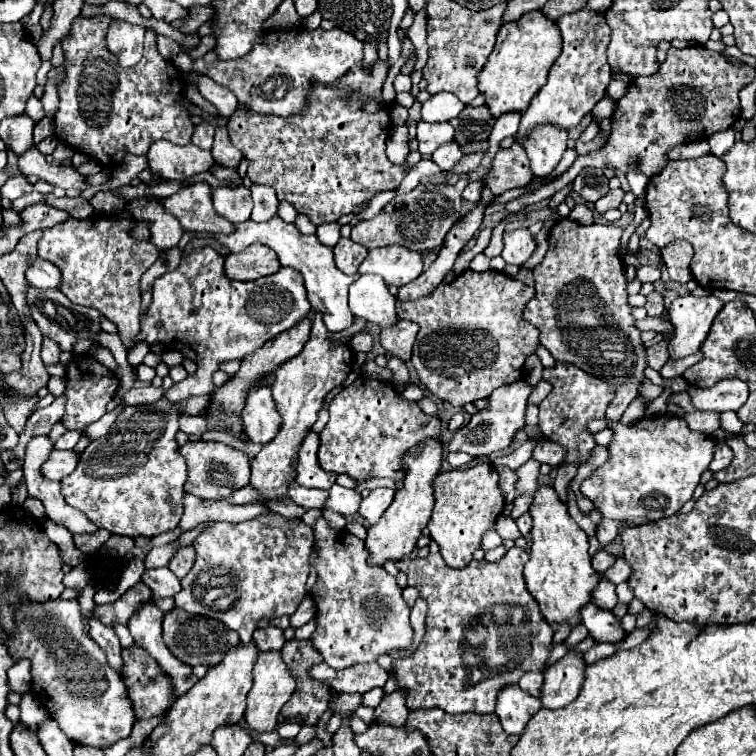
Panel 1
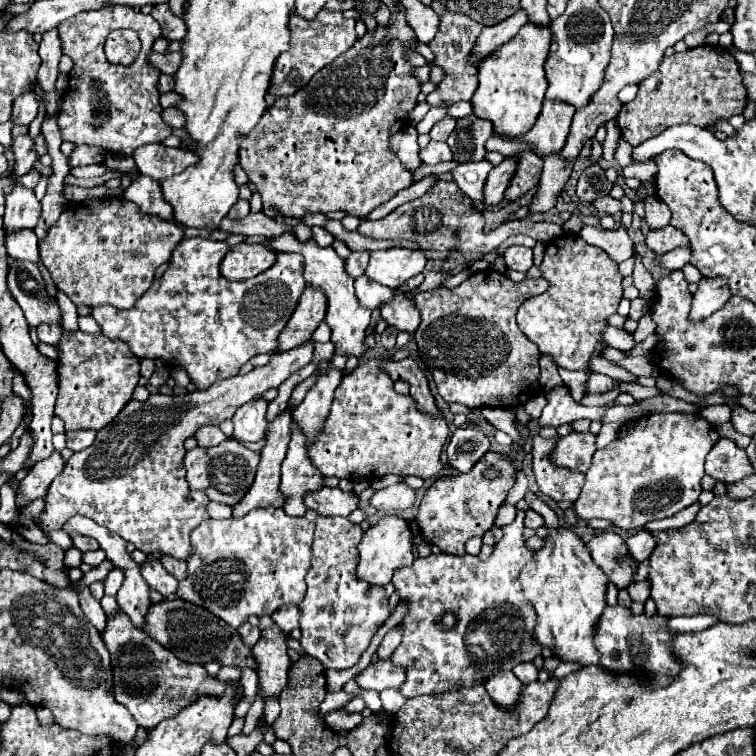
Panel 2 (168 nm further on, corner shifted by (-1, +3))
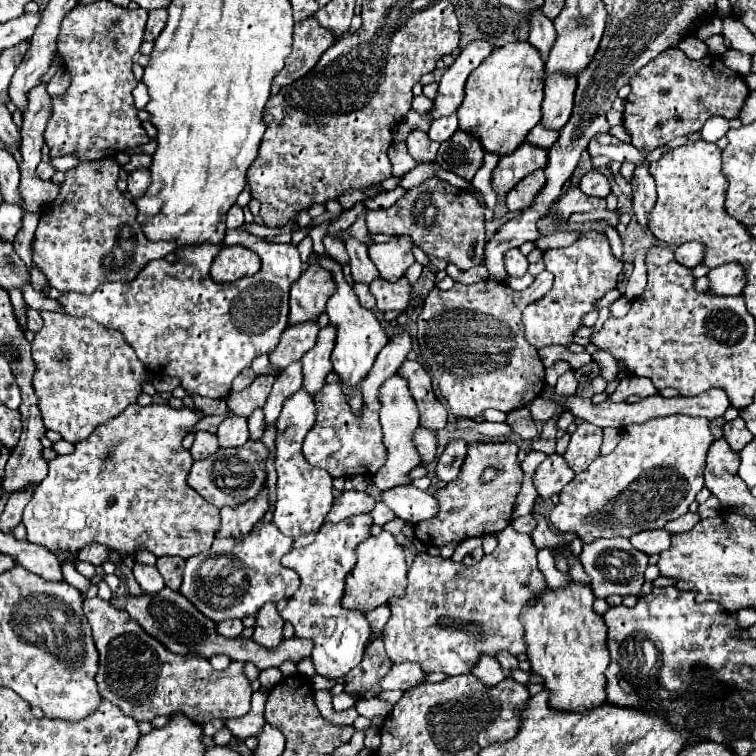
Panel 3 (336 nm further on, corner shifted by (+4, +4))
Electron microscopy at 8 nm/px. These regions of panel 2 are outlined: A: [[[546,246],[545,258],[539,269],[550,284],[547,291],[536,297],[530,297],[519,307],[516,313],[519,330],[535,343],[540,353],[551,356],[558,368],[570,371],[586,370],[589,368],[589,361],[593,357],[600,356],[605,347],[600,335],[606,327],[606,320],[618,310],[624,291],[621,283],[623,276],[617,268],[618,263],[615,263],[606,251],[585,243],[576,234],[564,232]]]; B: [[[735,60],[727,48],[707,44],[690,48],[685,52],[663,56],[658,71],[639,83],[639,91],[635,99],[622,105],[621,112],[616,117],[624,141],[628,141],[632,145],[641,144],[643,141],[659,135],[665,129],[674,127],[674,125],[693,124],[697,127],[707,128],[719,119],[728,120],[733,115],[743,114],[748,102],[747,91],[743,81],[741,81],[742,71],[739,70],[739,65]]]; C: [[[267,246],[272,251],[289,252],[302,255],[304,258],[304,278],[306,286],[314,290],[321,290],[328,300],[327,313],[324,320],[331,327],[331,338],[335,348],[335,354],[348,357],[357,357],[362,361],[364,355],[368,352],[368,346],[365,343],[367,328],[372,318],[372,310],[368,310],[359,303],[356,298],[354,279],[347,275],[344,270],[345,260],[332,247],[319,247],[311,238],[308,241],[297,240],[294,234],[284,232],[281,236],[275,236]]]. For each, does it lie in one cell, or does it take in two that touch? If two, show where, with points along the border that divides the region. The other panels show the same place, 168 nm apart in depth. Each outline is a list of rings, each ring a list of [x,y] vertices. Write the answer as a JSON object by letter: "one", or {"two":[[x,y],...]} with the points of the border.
{"A":"one","B":"one","C":"one"}

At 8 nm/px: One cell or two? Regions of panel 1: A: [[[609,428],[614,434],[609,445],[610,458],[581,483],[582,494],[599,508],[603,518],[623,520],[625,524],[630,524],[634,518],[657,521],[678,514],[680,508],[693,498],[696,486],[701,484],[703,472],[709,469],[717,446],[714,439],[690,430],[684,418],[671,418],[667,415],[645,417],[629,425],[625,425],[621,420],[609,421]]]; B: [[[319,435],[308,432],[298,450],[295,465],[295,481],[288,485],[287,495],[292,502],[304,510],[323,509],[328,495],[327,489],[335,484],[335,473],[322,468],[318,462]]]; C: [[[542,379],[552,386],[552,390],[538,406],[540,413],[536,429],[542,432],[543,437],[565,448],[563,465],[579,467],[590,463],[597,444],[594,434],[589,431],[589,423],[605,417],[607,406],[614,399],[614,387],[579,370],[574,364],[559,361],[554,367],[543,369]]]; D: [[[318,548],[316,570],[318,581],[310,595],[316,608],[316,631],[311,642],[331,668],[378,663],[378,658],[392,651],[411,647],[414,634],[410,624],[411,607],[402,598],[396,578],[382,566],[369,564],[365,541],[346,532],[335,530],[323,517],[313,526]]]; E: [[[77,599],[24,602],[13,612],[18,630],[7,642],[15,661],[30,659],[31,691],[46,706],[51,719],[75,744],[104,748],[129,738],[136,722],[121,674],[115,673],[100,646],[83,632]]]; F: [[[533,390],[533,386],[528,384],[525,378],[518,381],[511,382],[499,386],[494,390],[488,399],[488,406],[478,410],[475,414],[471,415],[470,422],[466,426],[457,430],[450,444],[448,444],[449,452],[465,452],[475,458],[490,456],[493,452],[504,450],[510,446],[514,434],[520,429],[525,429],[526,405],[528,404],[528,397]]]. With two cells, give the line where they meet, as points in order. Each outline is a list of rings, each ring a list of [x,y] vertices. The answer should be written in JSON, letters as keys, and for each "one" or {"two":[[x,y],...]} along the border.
{"A":"one","B":{"two":[[294,481],[297,481],[304,487],[326,490]]},"C":"one","D":"one","E":"one","F":"one"}

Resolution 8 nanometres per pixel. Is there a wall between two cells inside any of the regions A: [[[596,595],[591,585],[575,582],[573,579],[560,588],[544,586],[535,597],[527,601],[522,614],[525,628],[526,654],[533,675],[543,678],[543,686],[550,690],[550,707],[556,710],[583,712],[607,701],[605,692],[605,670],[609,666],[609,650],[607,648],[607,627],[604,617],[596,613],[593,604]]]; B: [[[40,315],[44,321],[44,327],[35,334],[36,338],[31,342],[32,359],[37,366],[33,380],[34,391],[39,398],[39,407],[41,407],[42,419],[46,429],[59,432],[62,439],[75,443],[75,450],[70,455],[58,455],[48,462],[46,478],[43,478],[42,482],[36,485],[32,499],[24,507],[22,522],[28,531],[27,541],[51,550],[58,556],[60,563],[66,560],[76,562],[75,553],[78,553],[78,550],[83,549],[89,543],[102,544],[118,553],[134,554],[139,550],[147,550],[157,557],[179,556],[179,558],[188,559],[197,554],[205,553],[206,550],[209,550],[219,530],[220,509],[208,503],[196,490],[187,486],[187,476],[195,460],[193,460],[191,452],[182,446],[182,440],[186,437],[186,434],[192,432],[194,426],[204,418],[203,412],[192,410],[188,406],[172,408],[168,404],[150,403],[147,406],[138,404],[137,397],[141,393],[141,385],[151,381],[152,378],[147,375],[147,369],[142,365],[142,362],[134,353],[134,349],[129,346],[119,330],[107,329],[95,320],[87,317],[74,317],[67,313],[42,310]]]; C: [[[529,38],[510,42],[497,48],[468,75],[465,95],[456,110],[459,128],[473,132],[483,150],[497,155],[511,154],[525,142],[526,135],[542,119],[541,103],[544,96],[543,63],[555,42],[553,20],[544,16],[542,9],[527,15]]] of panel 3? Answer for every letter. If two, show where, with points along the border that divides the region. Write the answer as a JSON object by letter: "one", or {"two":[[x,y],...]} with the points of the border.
{"A":"one","B":{"two":[[136,403],[131,403],[114,417],[100,423],[88,435],[75,443]]},"C":{"two":[[527,40],[537,51],[543,62]]}}

